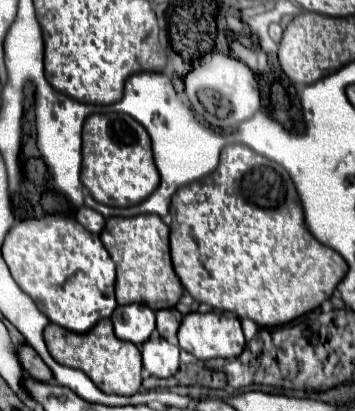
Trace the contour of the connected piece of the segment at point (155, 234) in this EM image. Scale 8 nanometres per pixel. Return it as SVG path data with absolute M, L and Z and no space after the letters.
M156 214L132 218L112 216L106 220L100 240L116 264L116 300L118 304L148 304L152 310L176 306L182 296L182 284L170 262L168 226Z

